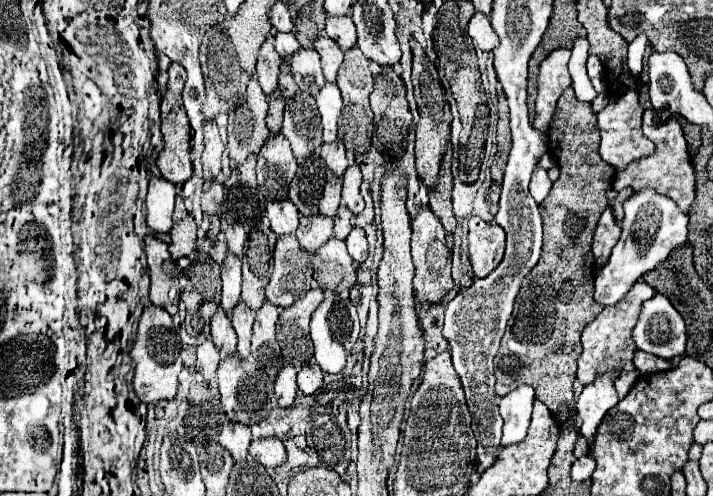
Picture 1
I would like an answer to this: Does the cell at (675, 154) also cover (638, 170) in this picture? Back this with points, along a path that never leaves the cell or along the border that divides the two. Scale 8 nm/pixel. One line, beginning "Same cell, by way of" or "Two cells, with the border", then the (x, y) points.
Same cell, by way of (658, 173)

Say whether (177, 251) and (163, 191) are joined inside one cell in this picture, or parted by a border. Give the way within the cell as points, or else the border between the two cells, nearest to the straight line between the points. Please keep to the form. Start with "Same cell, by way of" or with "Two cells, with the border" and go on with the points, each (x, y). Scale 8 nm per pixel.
Two cells, with the border (169, 234), (173, 228), (172, 216), (174, 213), (176, 194), (179, 193)

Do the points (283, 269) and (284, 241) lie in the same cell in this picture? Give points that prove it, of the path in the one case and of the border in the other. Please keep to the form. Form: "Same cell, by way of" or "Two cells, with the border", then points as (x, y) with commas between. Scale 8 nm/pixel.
Same cell, by way of (280, 256)

